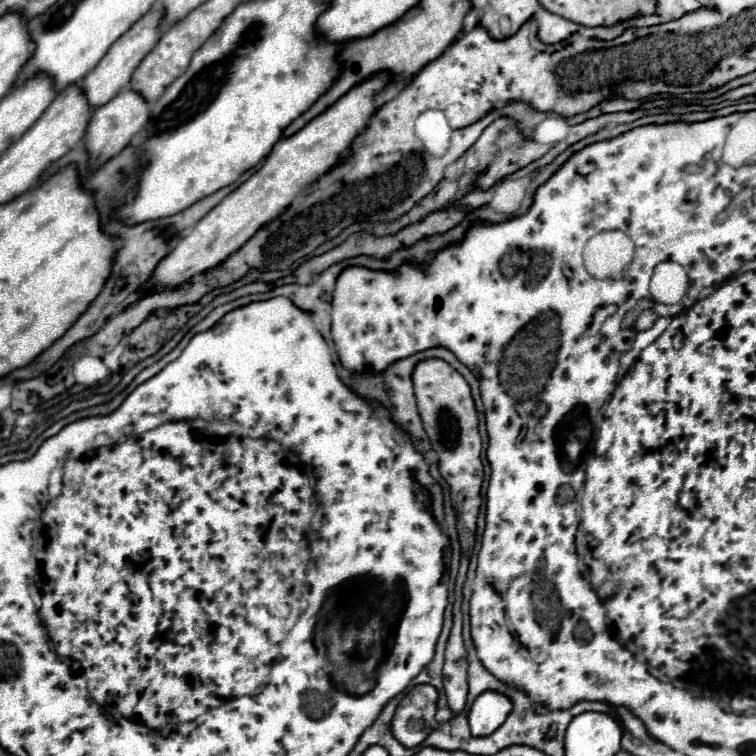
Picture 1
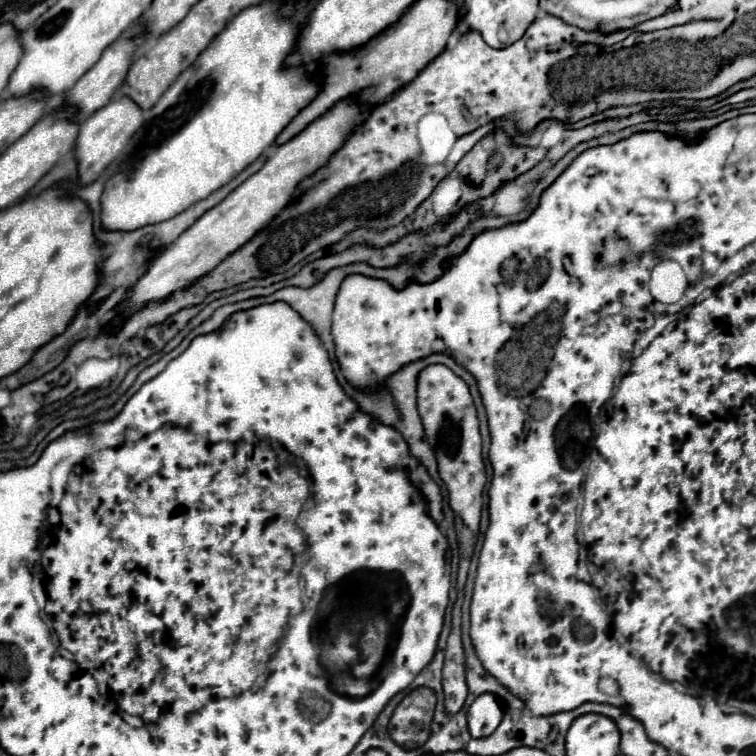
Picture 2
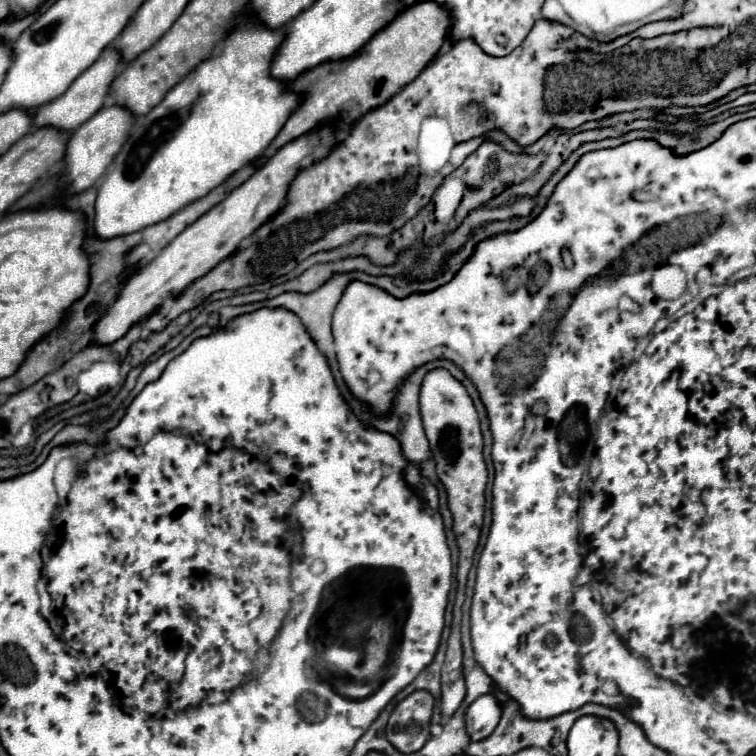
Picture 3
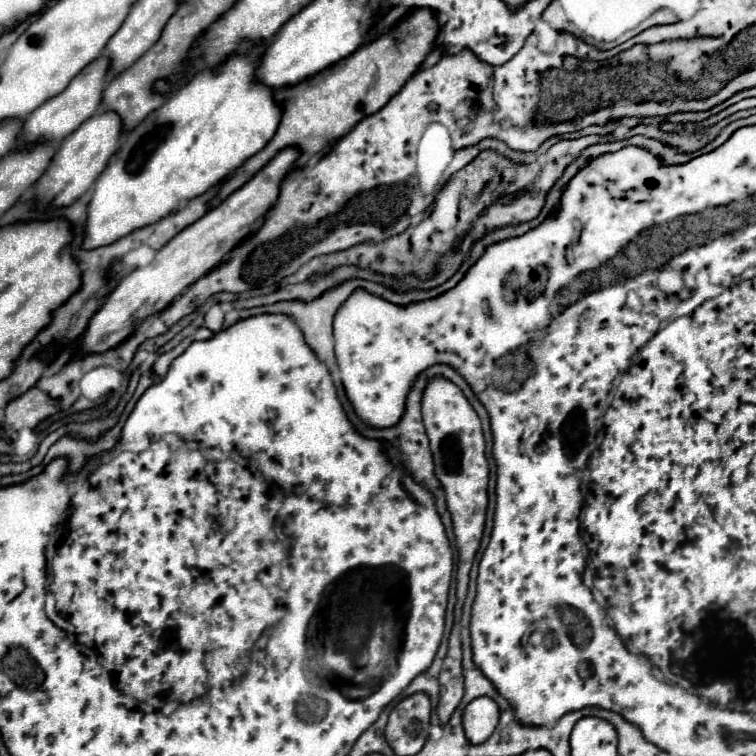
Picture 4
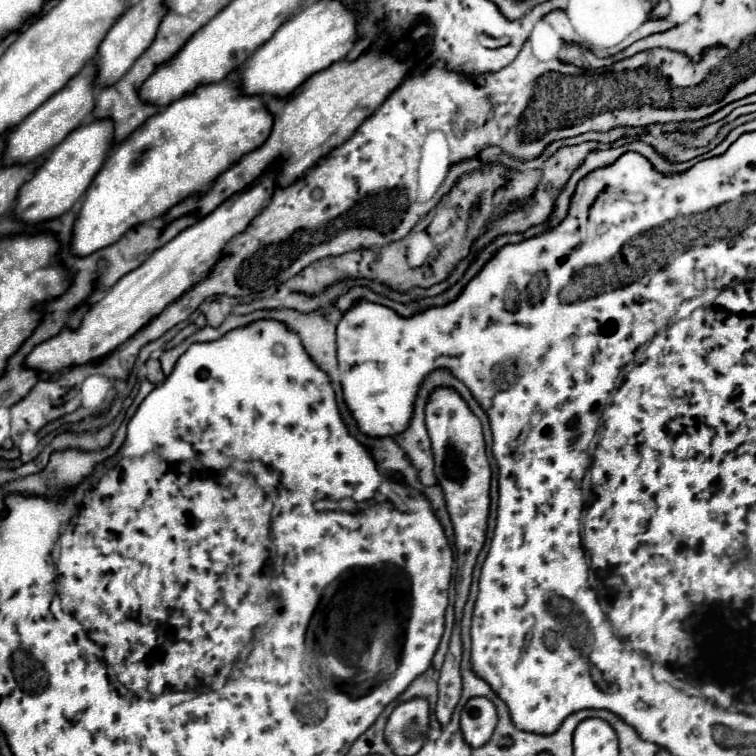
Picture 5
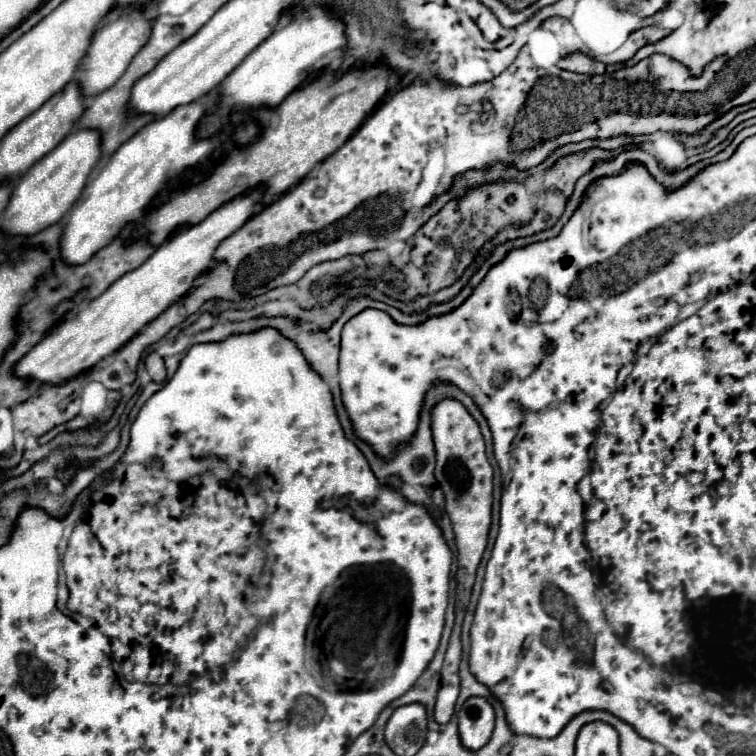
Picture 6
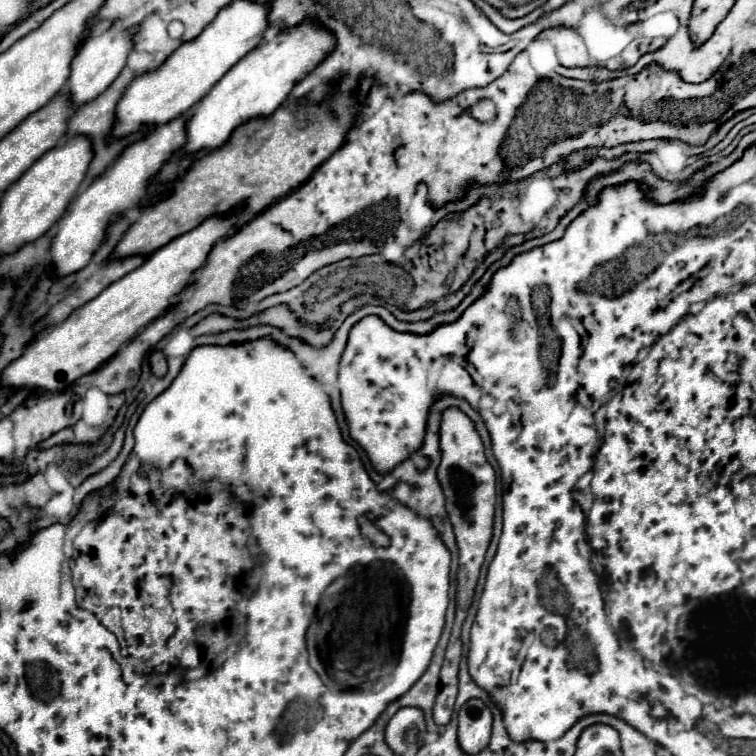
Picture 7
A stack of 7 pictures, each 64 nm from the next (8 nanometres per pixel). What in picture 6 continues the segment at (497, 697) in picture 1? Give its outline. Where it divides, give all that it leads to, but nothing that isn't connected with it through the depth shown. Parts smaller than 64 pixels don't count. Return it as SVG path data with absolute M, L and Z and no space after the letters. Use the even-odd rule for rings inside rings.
M468 698L458 712L458 728L468 750L482 748L494 730L494 708L484 698Z

